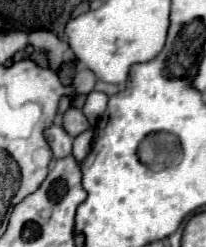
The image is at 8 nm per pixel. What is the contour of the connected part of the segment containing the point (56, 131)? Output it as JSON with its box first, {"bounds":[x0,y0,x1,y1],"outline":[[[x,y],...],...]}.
{"bounds":[47,125,73,159],"outline":[[[51,125],[47,129],[47,141],[49,147],[55,155],[55,159],[65,159],[71,155],[71,147],[73,147],[73,137],[67,135],[67,131],[59,125]]]}

